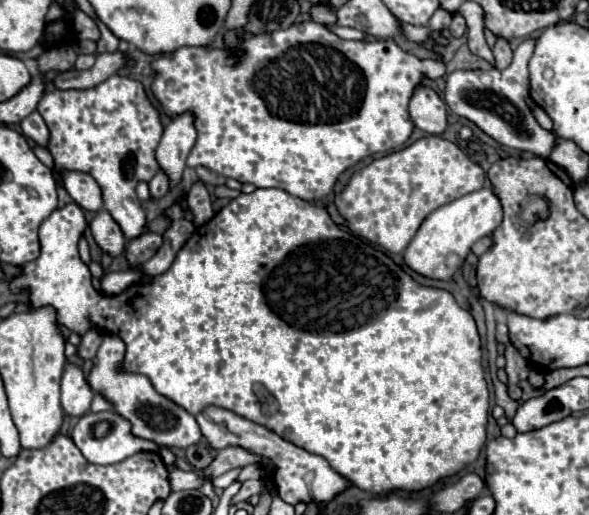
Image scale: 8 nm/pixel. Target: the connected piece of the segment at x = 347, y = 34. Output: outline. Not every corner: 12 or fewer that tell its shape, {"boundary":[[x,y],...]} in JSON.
{"boundary":[[333,27],[341,39],[365,39],[365,33],[351,27]]}

